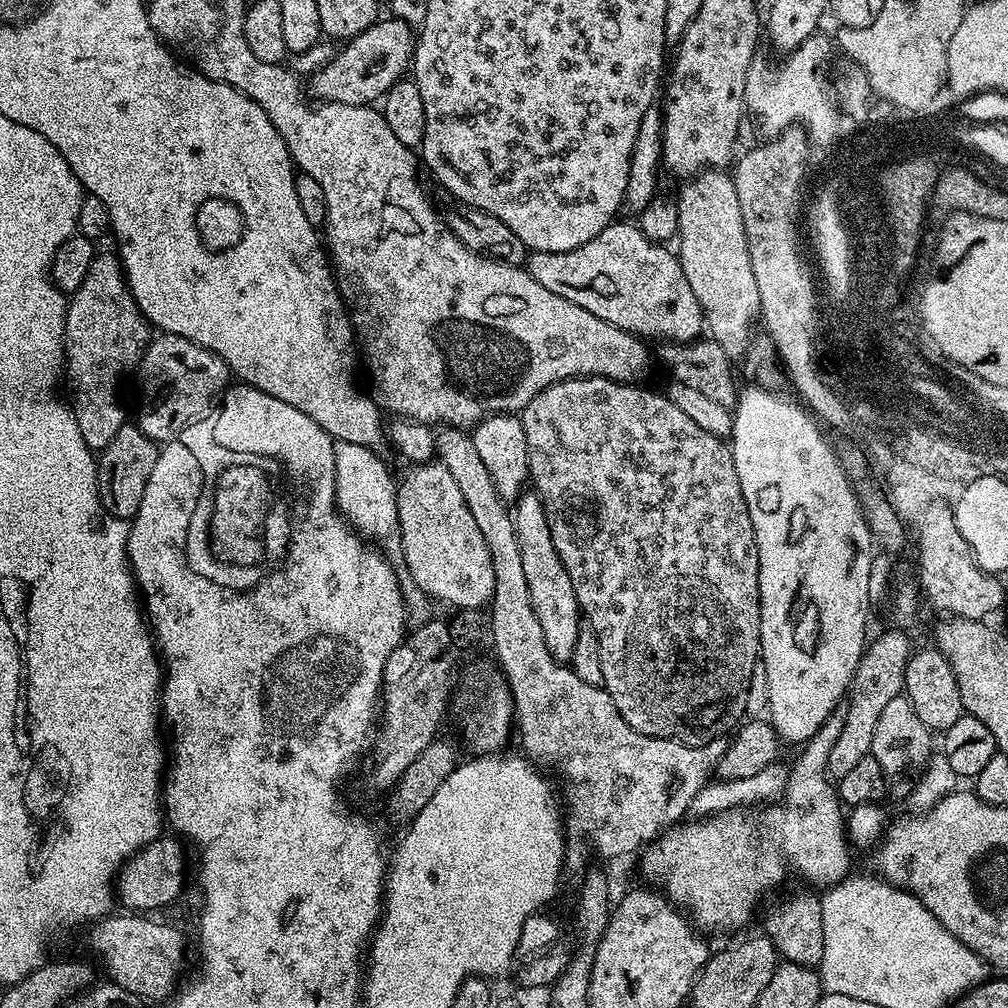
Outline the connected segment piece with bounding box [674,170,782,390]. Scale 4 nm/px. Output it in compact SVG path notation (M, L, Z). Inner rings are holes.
M704 170L681 184L680 197L674 200L678 210L678 255L682 274L686 274L686 282L690 282L690 290L694 290L694 298L698 298L704 312L707 335L726 350L732 361L740 362L745 355L744 364L759 387L779 389L782 368L773 349L760 344L752 348L752 327L757 326L760 316L758 287L732 177L724 170Z

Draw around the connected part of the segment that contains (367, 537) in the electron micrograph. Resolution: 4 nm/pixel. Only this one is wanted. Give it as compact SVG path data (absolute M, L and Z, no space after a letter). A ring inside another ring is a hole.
M337 443L335 450L336 507L340 509L341 516L365 541L380 545L386 543L387 540L392 540L388 544L387 551L399 553L401 549L397 536L400 523L396 505L397 481L394 476L392 480L387 466L376 457L379 455L373 449L366 446Z

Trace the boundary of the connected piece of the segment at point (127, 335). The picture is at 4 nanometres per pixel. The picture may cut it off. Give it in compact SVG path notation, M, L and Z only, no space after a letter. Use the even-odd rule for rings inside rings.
M96 254L82 284L71 293L64 327L66 384L72 391L72 416L82 430L86 446L103 450L126 423L116 391L128 371L135 369L150 343L150 325L134 302L124 279L119 255Z

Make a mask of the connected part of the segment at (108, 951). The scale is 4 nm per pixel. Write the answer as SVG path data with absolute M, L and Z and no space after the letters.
M109 914L103 920L97 920L87 929L88 948L104 963L108 971L107 979L111 983L130 990L134 995L145 1001L157 1000L163 1002L177 991L181 983L180 971L184 968L184 936L172 924L159 924L144 914L124 914L128 916L116 916Z

